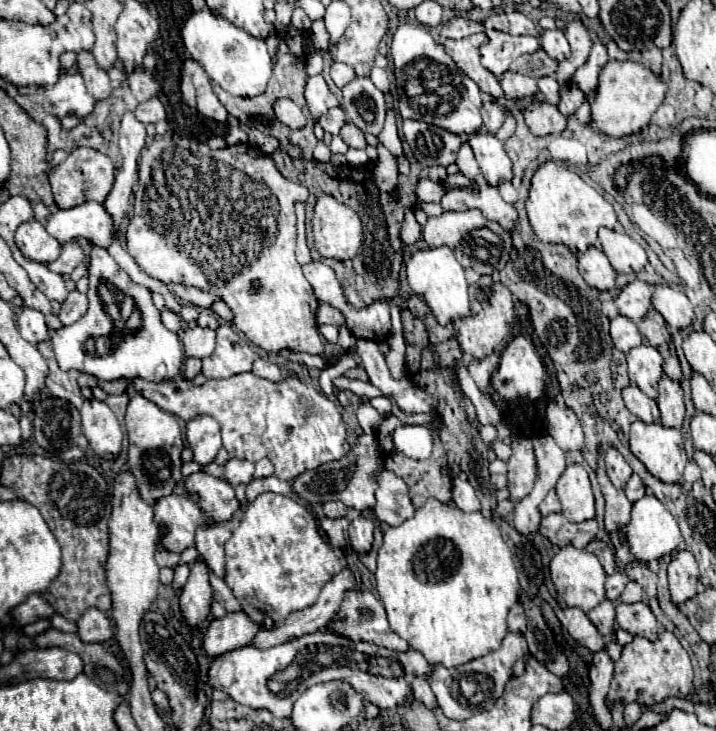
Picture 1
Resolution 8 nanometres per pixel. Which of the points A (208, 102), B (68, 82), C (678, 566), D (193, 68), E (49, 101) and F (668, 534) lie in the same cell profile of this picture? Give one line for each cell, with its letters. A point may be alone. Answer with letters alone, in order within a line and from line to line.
A D
B E
C
F

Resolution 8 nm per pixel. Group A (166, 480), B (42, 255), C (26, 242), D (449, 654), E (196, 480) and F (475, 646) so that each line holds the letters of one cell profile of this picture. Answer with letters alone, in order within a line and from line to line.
A
B C
D F
E

